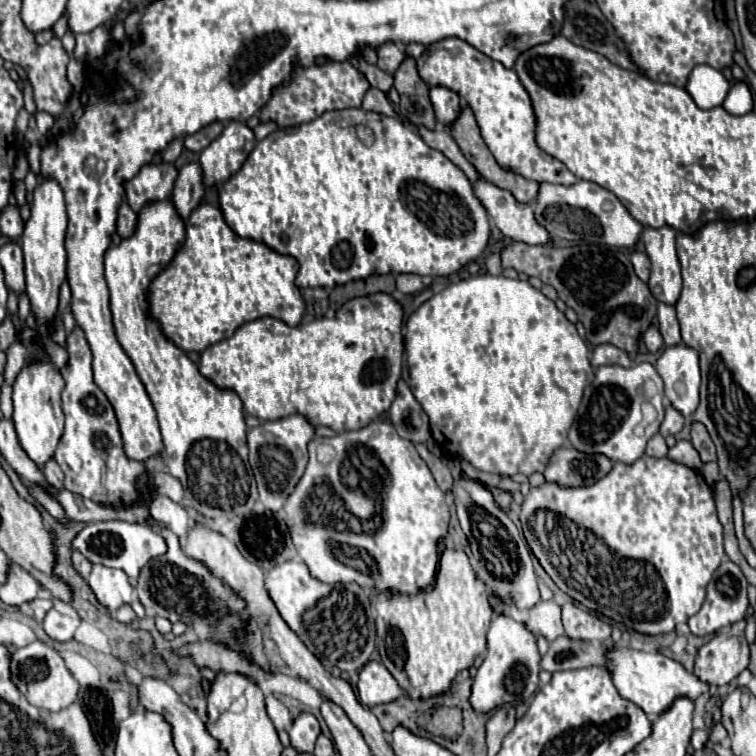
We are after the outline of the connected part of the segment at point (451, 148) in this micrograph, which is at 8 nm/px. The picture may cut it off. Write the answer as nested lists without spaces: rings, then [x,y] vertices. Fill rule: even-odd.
[[[418,127],[420,137],[426,141],[426,145],[430,145],[432,149],[438,149],[440,153],[444,153],[456,167],[460,167],[464,171],[464,175],[470,179],[470,183],[480,181],[478,171],[474,171],[474,167],[468,163],[468,159],[462,155],[458,143],[454,143],[454,139],[450,139],[450,133],[446,129],[426,129],[426,127]]]

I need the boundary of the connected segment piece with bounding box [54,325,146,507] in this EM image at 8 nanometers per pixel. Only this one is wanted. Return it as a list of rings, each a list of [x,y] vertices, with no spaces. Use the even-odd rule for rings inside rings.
[[[78,325],[66,337],[66,351],[68,363],[64,369],[60,369],[60,375],[66,383],[62,391],[62,411],[66,415],[66,427],[54,455],[60,469],[64,471],[64,487],[102,505],[128,507],[138,499],[138,491],[134,485],[138,475],[142,475],[146,467],[144,463],[132,461],[124,455],[114,409],[100,387],[94,385],[92,351],[86,343],[84,331]]]

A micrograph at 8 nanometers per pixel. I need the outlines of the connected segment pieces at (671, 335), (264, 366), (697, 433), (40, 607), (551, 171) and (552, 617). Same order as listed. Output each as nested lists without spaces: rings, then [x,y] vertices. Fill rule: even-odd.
[[[658,303],[658,323],[660,323],[658,327],[660,327],[660,333],[662,333],[662,339],[664,339],[666,347],[674,347],[682,341],[674,307]]]
[[[374,293],[374,295],[366,295],[366,297],[354,297],[350,301],[346,301],[332,319],[318,319],[318,321],[312,321],[308,325],[298,325],[298,327],[288,327],[284,321],[278,321],[278,319],[272,319],[272,317],[262,317],[262,319],[256,319],[256,321],[250,321],[250,323],[244,323],[242,327],[238,327],[238,331],[230,337],[230,339],[224,339],[220,343],[214,343],[210,347],[206,347],[202,353],[200,353],[200,361],[198,361],[198,369],[200,373],[210,381],[214,383],[218,389],[228,389],[228,391],[234,391],[244,407],[246,407],[246,413],[258,417],[260,421],[270,421],[270,419],[282,419],[286,415],[294,415],[294,413],[300,413],[300,415],[306,415],[312,425],[326,425],[334,431],[350,431],[350,429],[358,429],[358,427],[364,427],[366,423],[378,419],[380,413],[388,411],[392,401],[394,401],[394,389],[396,389],[396,383],[400,379],[400,373],[402,373],[402,353],[404,353],[404,341],[402,341],[402,307],[386,293]]]
[[[692,423],[692,445],[700,453],[700,459],[704,463],[716,461],[714,443],[712,443],[712,439],[710,439],[710,435],[702,423]]]
[[[36,597],[36,599],[30,601],[30,609],[34,611],[34,619],[36,619],[36,621],[42,621],[44,615],[46,615],[46,611],[48,611],[50,607],[52,607],[52,601],[50,601],[50,599],[40,599],[40,597]]]
[[[442,39],[436,41],[432,45],[426,47],[426,51],[416,59],[416,67],[418,67],[418,75],[420,79],[428,85],[428,87],[446,87],[454,93],[458,93],[474,111],[474,117],[478,121],[478,127],[482,131],[482,137],[490,149],[490,153],[494,155],[494,159],[498,161],[500,167],[522,175],[530,181],[538,181],[538,183],[558,183],[558,185],[574,185],[578,179],[576,175],[572,175],[568,171],[568,167],[564,163],[560,163],[558,159],[550,157],[546,151],[542,151],[536,143],[536,115],[534,115],[534,107],[530,103],[530,95],[528,91],[522,87],[518,75],[514,69],[506,69],[502,63],[486,57],[484,53],[480,53],[478,49],[474,49],[472,45],[468,45],[462,39]]]
[[[554,599],[540,601],[530,609],[526,625],[530,631],[544,635],[548,641],[554,641],[564,633],[560,613],[562,613],[562,607]]]

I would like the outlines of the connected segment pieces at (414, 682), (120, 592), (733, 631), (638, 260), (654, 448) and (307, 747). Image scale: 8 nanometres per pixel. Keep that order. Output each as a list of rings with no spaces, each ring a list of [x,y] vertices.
[[[446,549],[442,553],[432,591],[422,591],[414,597],[400,595],[400,593],[392,593],[392,595],[380,593],[376,609],[378,609],[376,647],[382,657],[382,665],[394,675],[402,691],[414,701],[432,699],[448,693],[452,689],[456,675],[474,665],[474,659],[486,651],[486,633],[494,613],[488,603],[486,585],[478,579],[474,569],[470,567],[468,555],[464,551],[454,551],[454,549]]]
[[[92,565],[88,585],[94,591],[96,599],[110,611],[116,611],[120,605],[132,601],[132,587],[126,573],[120,569]]]
[[[744,621],[720,629],[706,645],[698,649],[694,673],[710,685],[728,685],[750,663],[748,641],[744,637]]]
[[[632,253],[632,265],[634,265],[634,271],[636,271],[638,279],[642,279],[646,283],[648,281],[648,275],[650,275],[648,255],[646,253]]]
[[[656,433],[656,435],[648,441],[646,453],[648,453],[650,457],[654,457],[654,459],[662,459],[662,457],[666,457],[668,447],[666,447],[666,441],[664,441],[664,437],[662,437],[660,433]]]
[[[300,713],[288,731],[290,744],[296,751],[312,751],[320,735],[320,723],[312,713]]]

